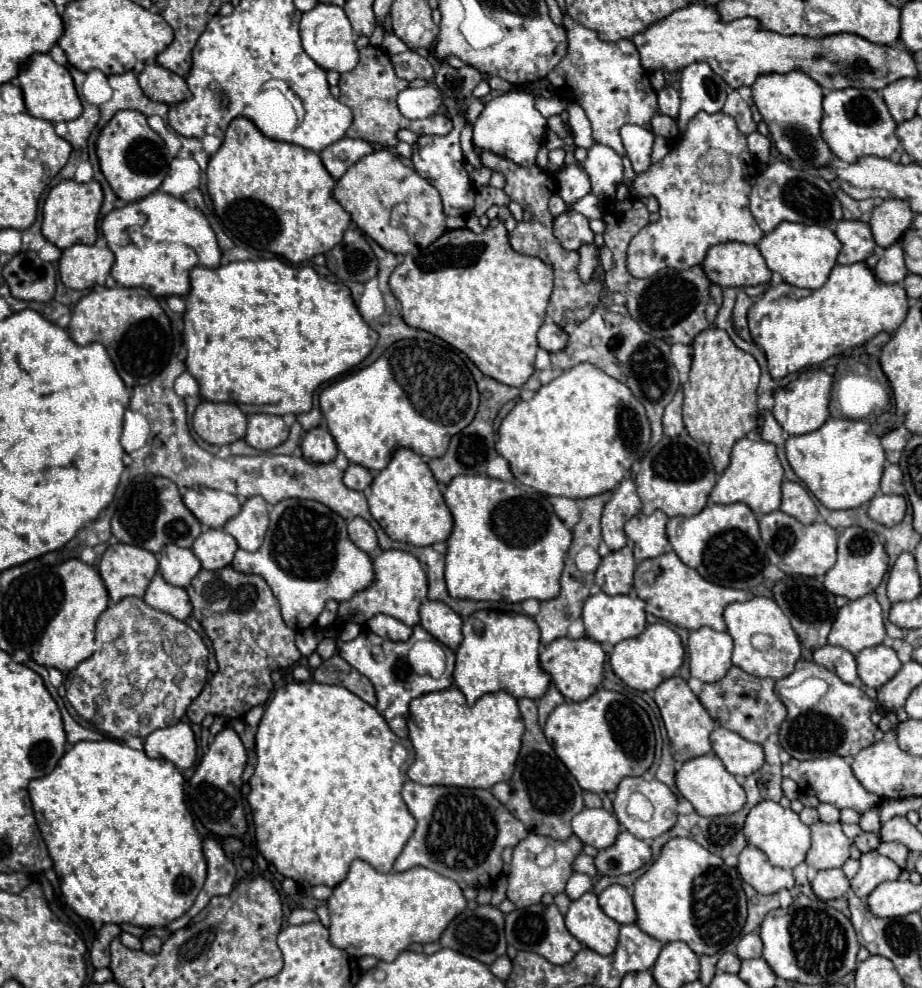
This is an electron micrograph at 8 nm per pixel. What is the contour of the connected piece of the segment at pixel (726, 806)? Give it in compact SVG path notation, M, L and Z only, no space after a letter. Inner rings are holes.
M714 753L686 761L680 767L680 771L676 773L676 787L694 805L696 813L700 813L704 817L732 815L736 811L740 811L746 803L746 793L744 793L742 785L736 781L736 777L732 773L726 771L724 763Z

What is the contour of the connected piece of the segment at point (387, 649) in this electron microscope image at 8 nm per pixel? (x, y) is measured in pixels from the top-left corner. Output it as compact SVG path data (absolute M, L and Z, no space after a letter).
M364 629L356 639L348 641L348 643L342 643L340 645L340 655L354 667L358 669L362 675L366 675L374 689L376 689L376 709L378 713L388 721L390 729L398 735L398 737L408 737L408 705L412 699L424 695L424 693L430 693L430 691L442 691L442 689L448 689L452 685L452 669L454 669L454 651L444 647L446 651L446 671L440 679L432 679L428 675L416 675L408 661L406 661L406 655L408 655L408 649L410 649L410 641L390 641L390 639L382 639L378 635L374 635L372 631Z

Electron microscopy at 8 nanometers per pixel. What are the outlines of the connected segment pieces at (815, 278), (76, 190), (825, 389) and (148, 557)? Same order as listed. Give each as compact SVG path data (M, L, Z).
M784 221L772 233L762 237L758 249L766 259L770 271L782 275L786 283L804 289L820 289L826 283L832 267L836 265L836 257L842 249L842 243L836 237L836 233L828 227Z
M62 181L58 183L50 193L48 199L42 207L42 233L44 237L54 243L60 249L68 249L76 243L84 243L84 245L94 245L96 237L98 237L98 213L104 201L104 193L98 181L90 181L90 183L76 183L76 181Z
M810 369L804 371L798 381L790 383L786 389L774 391L774 417L782 425L788 435L804 435L816 431L828 417L828 405L830 405L830 389L832 389L832 375L828 375L824 369Z
M112 545L104 551L98 571L114 603L124 597L142 597L150 579L158 571L154 553L134 545Z

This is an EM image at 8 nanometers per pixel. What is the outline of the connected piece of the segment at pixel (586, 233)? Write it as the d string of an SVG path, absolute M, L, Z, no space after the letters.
M568 211L556 217L554 235L566 249L580 249L582 245L594 243L594 233L590 229L589 220L576 211Z

